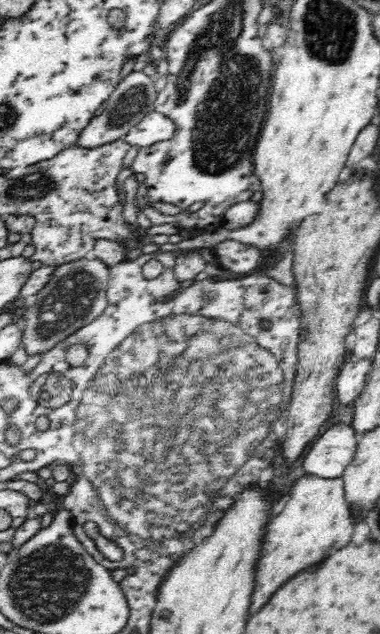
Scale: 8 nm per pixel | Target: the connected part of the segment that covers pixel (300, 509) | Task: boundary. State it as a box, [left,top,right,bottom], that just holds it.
[254,474,364,610]

